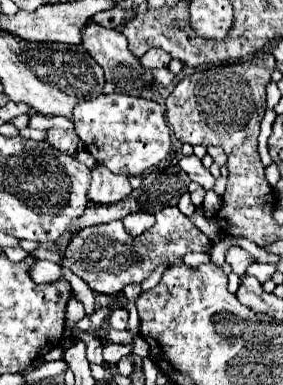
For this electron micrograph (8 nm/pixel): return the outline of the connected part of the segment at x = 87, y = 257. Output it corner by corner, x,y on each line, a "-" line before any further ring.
165,207
155,215
155,225
147,229
139,239
131,239
119,223
109,223
103,227
89,227
79,231
75,239
63,251
63,265
69,267
77,277
81,277
95,293
115,295
123,291
129,283
139,283
151,275
159,265
171,267
181,265
181,257
189,251
205,251
211,243
201,231
177,209

